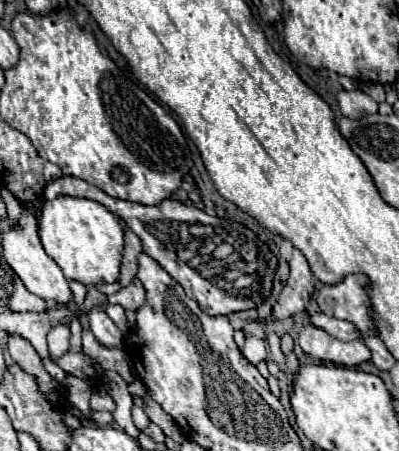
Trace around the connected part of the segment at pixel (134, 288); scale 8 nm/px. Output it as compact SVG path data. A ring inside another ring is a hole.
M133 279L131 285L123 287L119 293L109 295L109 303L119 303L123 309L137 311L145 303L145 289L139 279Z

